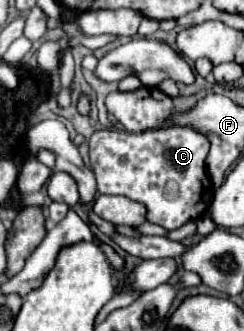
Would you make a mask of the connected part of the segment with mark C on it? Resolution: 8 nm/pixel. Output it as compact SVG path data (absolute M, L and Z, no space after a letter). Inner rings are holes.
M169 126L137 134L97 130L89 138L91 170L101 194L121 194L147 206L147 220L167 230L183 226L187 220L203 216L209 208L207 190L211 178L205 168L209 138L191 126Z

